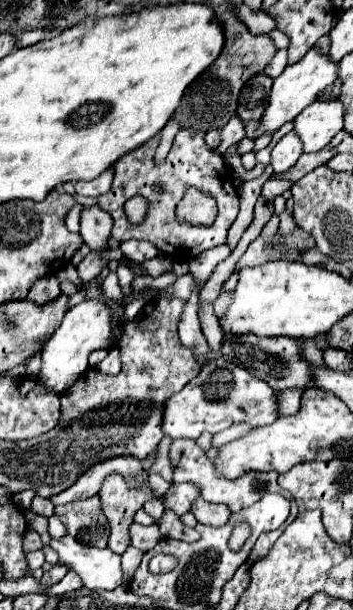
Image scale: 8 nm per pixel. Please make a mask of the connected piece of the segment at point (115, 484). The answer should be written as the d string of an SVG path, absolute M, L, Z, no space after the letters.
M109 475L99 491L103 501L103 513L111 527L109 549L113 553L123 553L130 545L129 528L134 521L137 509L141 509L145 502L154 497L147 481L141 487L131 489L121 475Z

